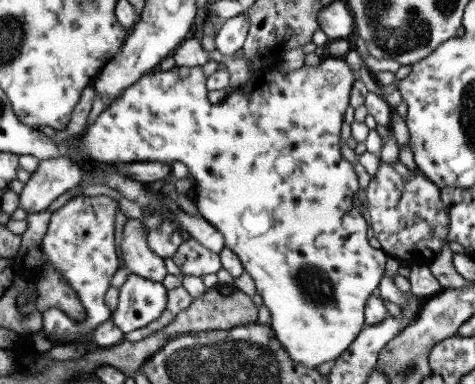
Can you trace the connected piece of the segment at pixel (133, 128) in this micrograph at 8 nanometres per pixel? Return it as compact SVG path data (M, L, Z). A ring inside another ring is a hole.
M325 55L321 57L316 66L301 65L295 70L283 70L281 63L265 64L256 69L249 77L247 84L233 90L220 102L211 104L207 101L206 76L202 68L198 66L186 67L175 66L166 71L152 70L146 72L131 86L128 86L116 100L105 105L103 111L95 118L93 125L86 127L86 132L81 138L74 141L78 143L79 155L95 161L98 164L123 162L182 162L187 167L188 173L193 177L195 184L194 204L197 213L217 232L222 234L224 247L238 256L243 271L249 275L254 283L254 290L261 297L262 305L269 313L269 326L273 330L275 338L289 355L289 358L305 368L316 368L322 362L336 360L341 353L348 348L349 344L357 336L364 324L364 306L369 295L377 288L384 272L386 257L379 248L372 248L367 243L367 222L359 208L353 206L353 196L361 194L357 184L357 176L353 166L345 161L339 152L340 136L339 128L343 120L343 113L348 105L351 85L355 82L353 71L349 69L343 57ZM277 158L283 160L289 158L289 172L287 176L281 174L275 166Z

